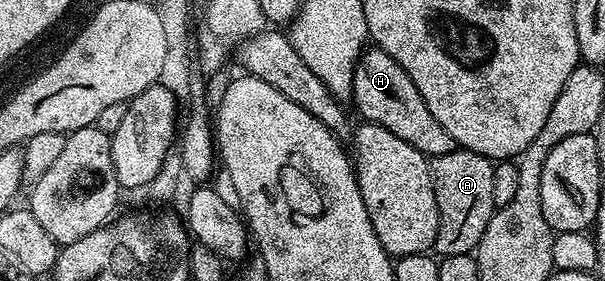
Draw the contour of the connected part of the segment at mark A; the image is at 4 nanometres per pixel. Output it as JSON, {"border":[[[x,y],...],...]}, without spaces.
{"border":[[[460,146],[454,147],[451,154],[434,156],[429,160],[439,210],[439,234],[435,234],[432,251],[438,257],[470,255],[476,249],[479,238],[483,238],[483,230],[487,230],[487,222],[491,222],[495,211],[491,194],[493,165],[494,161],[486,156]]]}

